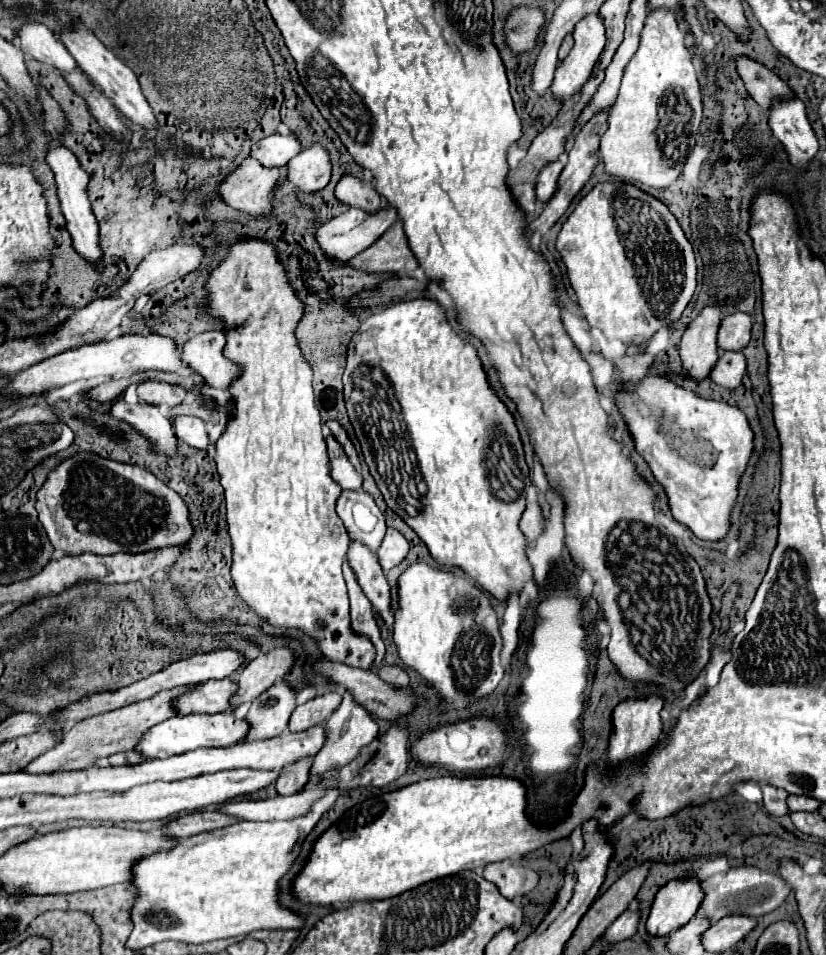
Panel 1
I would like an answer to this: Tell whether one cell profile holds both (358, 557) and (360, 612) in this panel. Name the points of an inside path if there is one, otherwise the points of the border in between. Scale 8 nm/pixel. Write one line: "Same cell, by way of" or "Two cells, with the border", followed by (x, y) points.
Two cells, with the border (346, 560), (348, 560), (348, 564), (353, 568), (360, 588), (363, 589), (363, 593), (373, 604), (375, 611)

